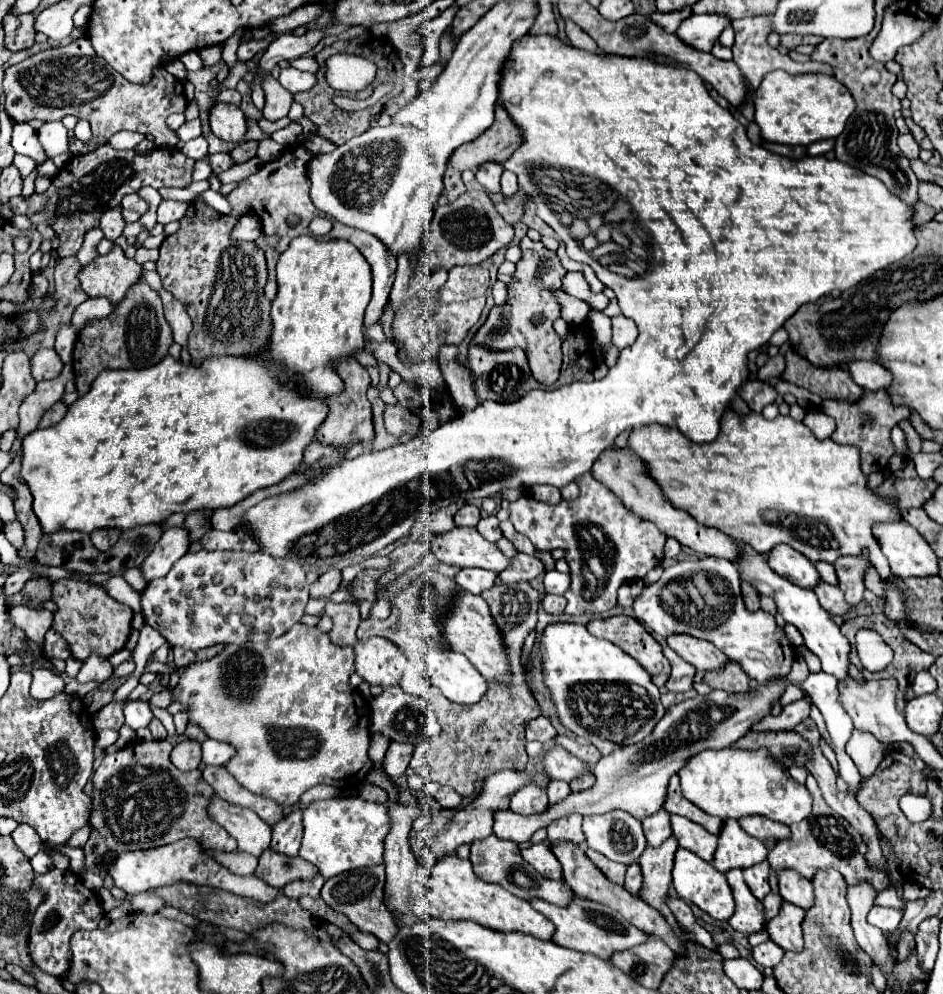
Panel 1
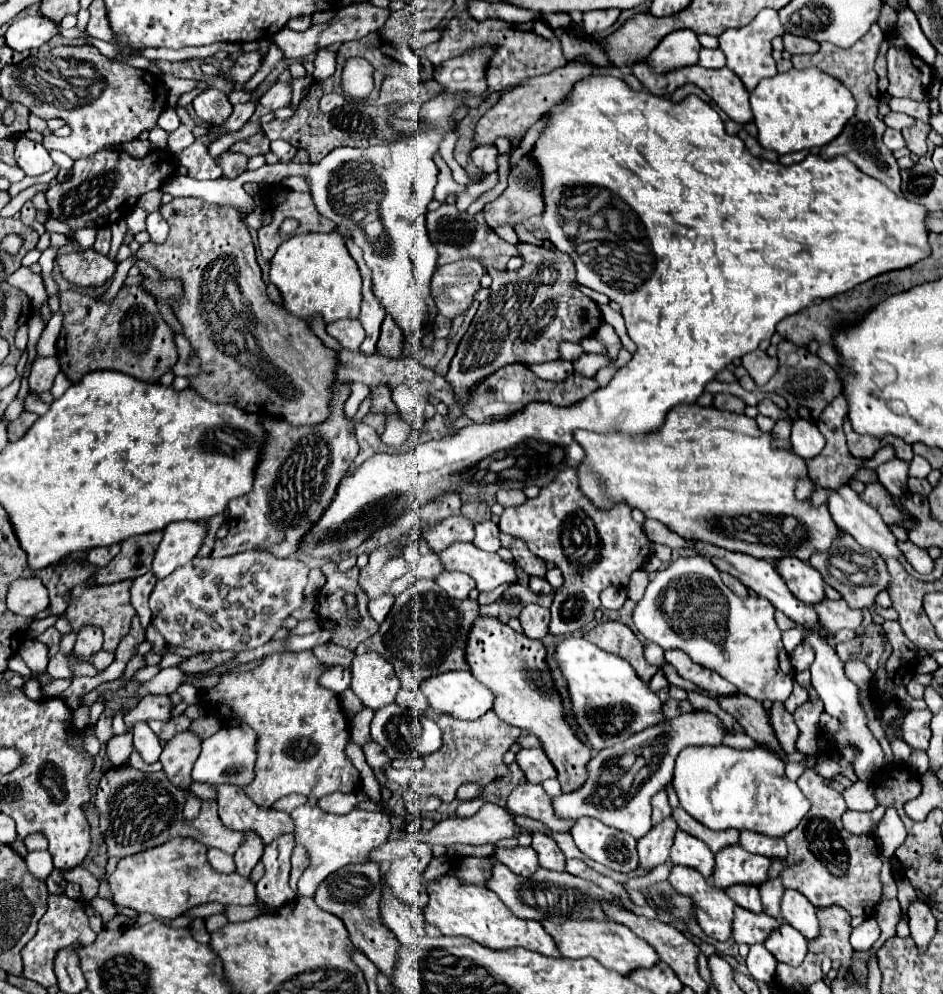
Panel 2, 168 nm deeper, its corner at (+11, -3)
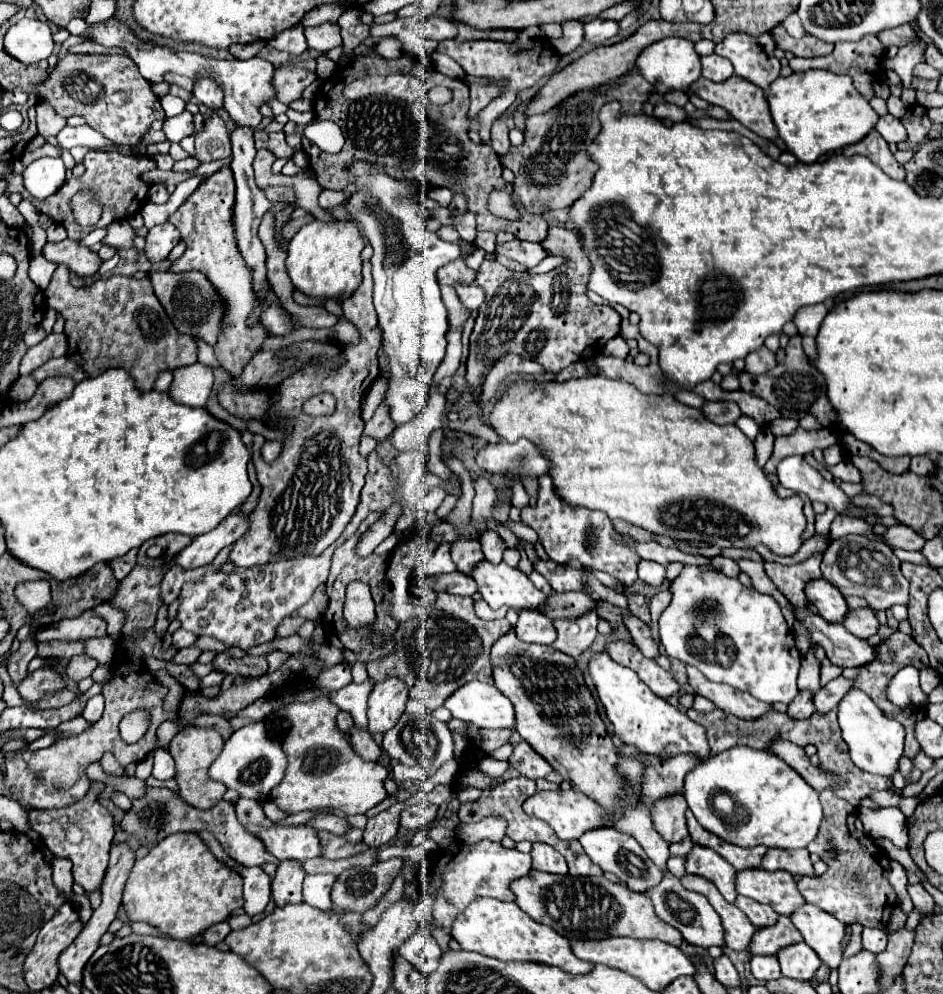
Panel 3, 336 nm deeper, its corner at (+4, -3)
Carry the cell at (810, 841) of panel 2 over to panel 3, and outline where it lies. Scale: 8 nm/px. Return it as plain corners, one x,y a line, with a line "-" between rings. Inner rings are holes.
830,790
820,792
820,802
824,806
824,818
820,824
820,832
816,840
808,844
808,850
822,856
822,860
828,862
830,868
818,878
802,878
798,882
798,890
808,904
814,904
820,910
836,916
846,926
858,922
866,928
880,928
888,932
892,908
896,906
896,892
888,882
890,860
884,852
880,860
880,850
874,846
872,838
854,828
858,810
852,804
834,796

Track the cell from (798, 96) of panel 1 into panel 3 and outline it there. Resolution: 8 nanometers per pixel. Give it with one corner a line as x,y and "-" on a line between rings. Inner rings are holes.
828,70
794,72
788,78
776,78
766,94
780,138
786,142
788,150
806,164
816,162
826,152
860,142
878,122
878,114
854,88
852,80

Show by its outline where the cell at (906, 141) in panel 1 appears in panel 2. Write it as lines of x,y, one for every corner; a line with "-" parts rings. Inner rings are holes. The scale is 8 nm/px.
887,128
887,130
885,130
885,134
883,134
883,142
885,142
885,146
887,146
889,150
899,150
899,148
905,148
905,140
903,140
901,132
891,130
891,128

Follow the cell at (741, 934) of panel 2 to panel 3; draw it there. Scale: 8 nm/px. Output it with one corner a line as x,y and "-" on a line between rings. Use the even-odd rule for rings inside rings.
780,916
776,926
768,926
764,930
756,930
754,940
750,944
750,952
756,956
776,956
778,950
802,942
796,926
788,916

